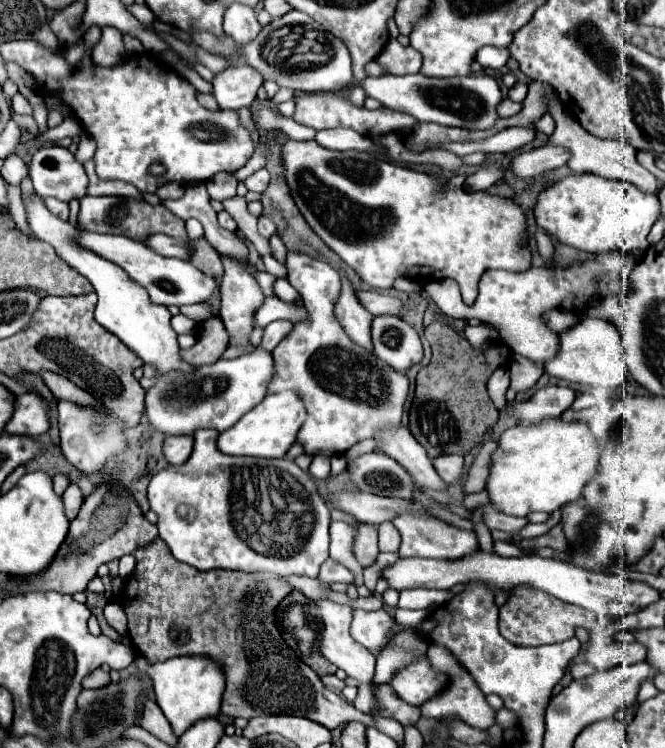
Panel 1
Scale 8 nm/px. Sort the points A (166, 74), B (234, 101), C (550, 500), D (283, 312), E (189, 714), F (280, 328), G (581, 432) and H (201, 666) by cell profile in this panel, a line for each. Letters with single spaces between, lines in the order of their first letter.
A
B
C G
D
E H
F

